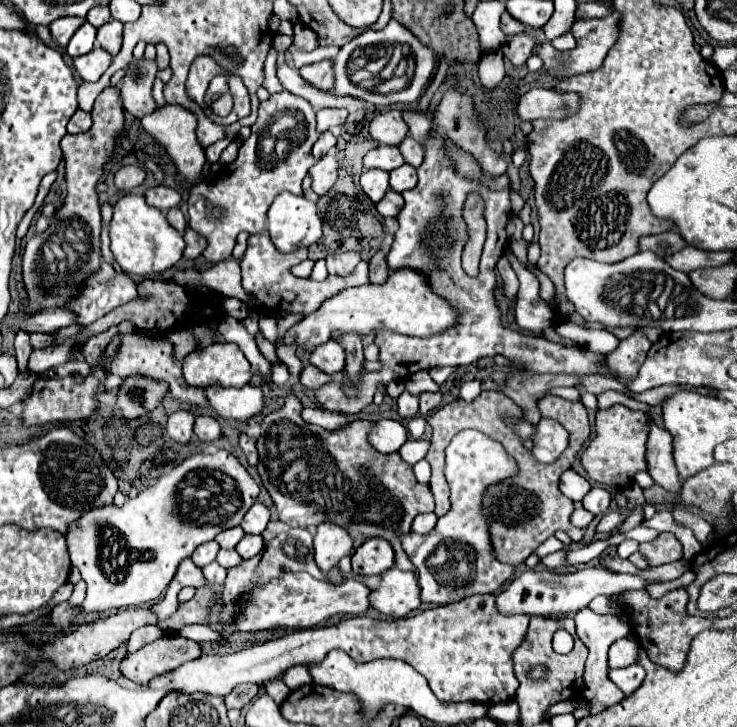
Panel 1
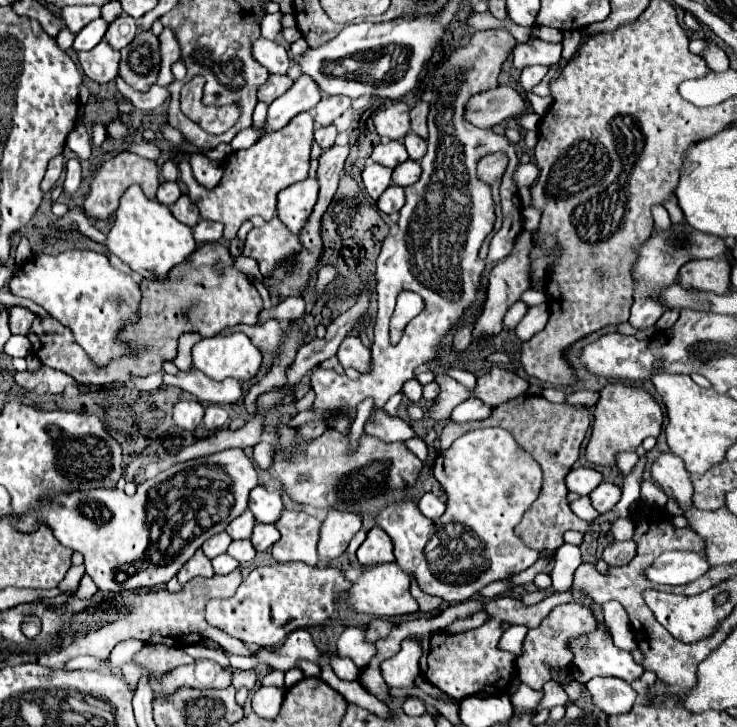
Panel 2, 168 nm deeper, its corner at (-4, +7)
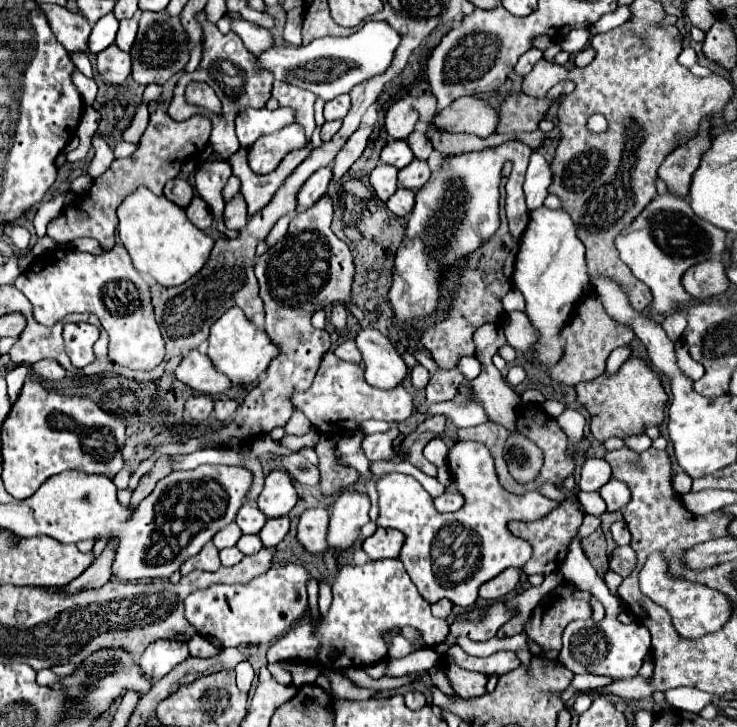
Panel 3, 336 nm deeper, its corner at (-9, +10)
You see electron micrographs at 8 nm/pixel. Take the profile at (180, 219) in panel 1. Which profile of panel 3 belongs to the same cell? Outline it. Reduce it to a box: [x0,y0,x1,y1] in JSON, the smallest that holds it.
[185,195,213,229]

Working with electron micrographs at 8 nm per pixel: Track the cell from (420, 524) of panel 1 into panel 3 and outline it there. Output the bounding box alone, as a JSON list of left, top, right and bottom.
[433,491,463,511]

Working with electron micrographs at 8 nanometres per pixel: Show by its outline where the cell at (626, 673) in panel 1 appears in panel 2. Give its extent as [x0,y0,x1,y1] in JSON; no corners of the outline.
[568,626,644,684]

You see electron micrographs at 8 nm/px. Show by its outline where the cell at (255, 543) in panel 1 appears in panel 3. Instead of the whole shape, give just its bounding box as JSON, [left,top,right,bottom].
[259,517,289,547]

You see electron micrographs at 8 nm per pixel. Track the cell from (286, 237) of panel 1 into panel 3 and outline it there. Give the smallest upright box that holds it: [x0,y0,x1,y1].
[297,167,331,211]

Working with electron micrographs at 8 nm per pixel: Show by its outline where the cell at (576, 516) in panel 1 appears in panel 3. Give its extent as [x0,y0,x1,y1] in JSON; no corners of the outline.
[577,491,605,517]

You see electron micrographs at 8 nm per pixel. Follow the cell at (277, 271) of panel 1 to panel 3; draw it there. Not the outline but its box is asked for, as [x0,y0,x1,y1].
[265,217,289,247]

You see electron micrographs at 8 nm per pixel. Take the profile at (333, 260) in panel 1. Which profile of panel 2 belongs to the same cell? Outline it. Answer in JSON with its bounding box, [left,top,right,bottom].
[314,266,336,294]

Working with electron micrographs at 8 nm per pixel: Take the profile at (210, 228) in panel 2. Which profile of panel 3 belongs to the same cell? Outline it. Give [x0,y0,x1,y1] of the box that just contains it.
[223,195,247,229]

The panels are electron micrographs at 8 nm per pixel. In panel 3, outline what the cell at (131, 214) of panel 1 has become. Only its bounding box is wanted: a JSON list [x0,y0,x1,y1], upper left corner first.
[117,187,215,287]

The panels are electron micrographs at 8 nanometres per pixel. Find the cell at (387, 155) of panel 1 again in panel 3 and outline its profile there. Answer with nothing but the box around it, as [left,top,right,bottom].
[381,139,413,169]

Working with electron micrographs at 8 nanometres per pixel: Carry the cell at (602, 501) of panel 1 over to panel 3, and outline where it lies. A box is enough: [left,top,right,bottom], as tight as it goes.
[599,479,631,511]

